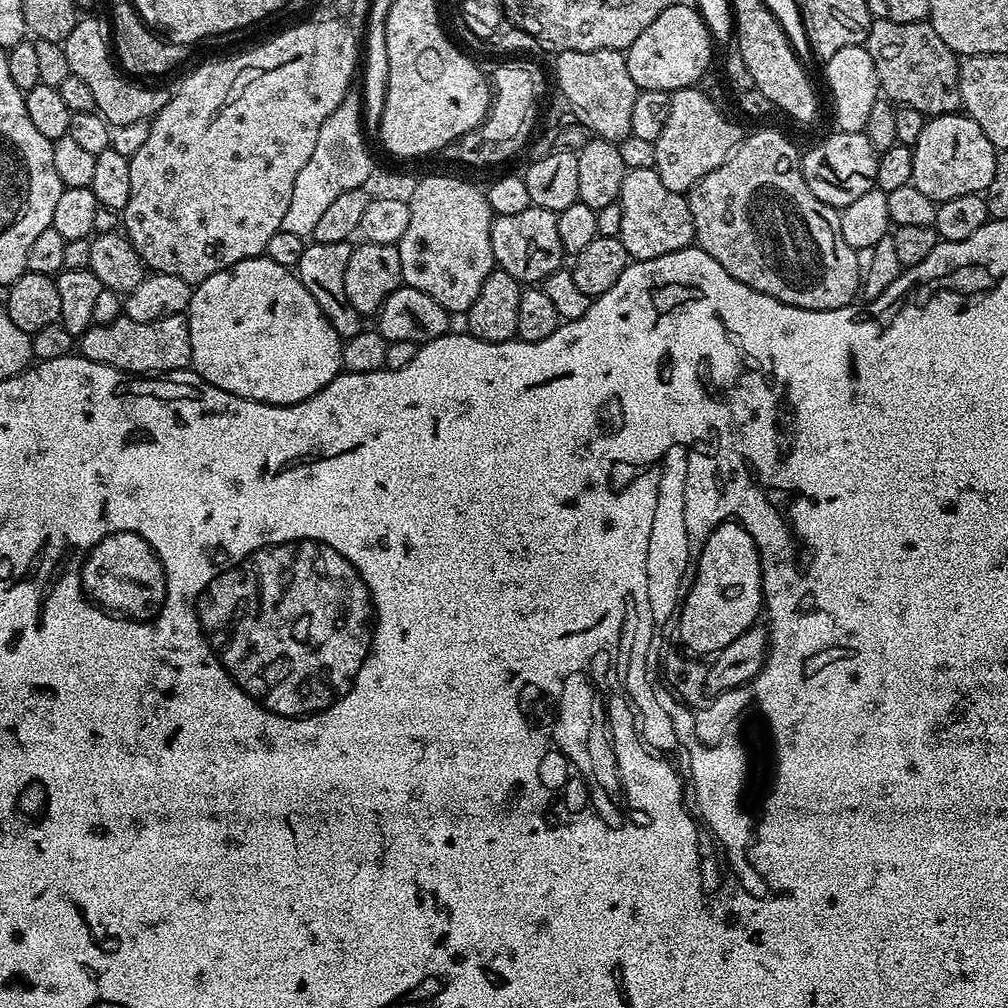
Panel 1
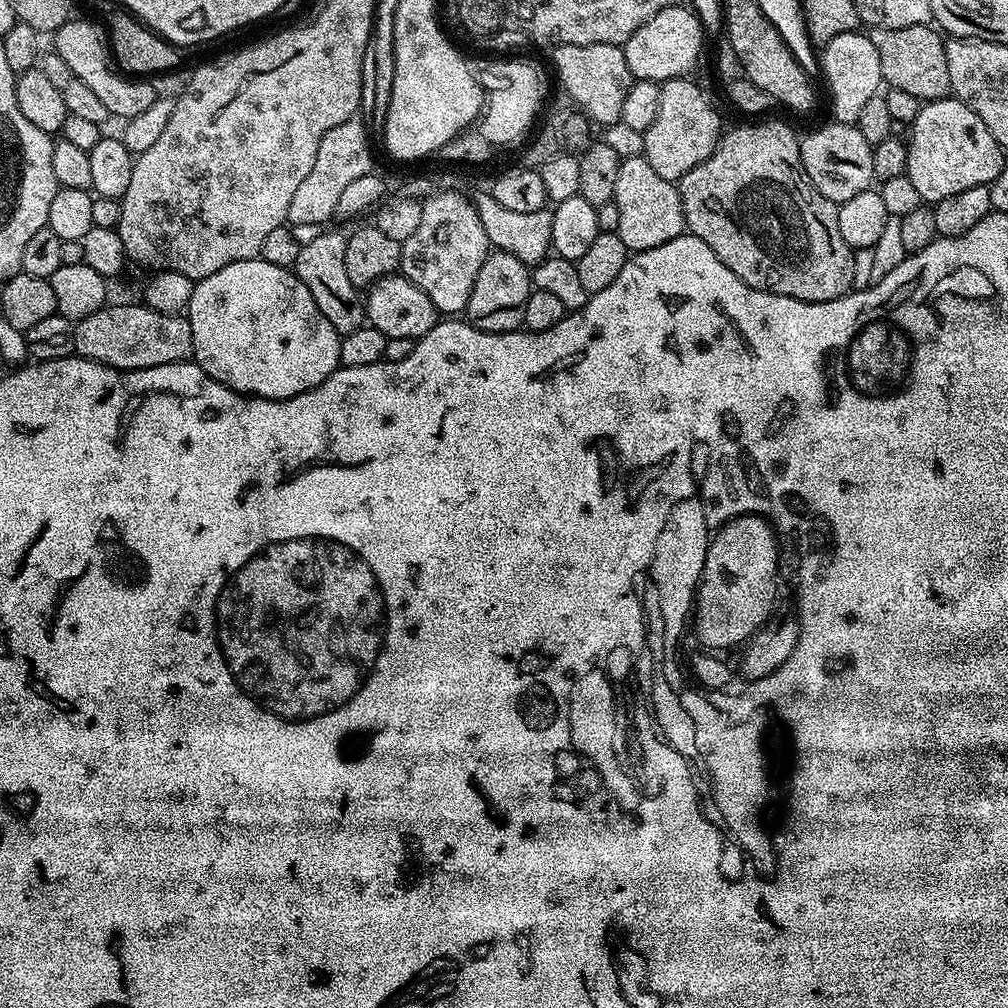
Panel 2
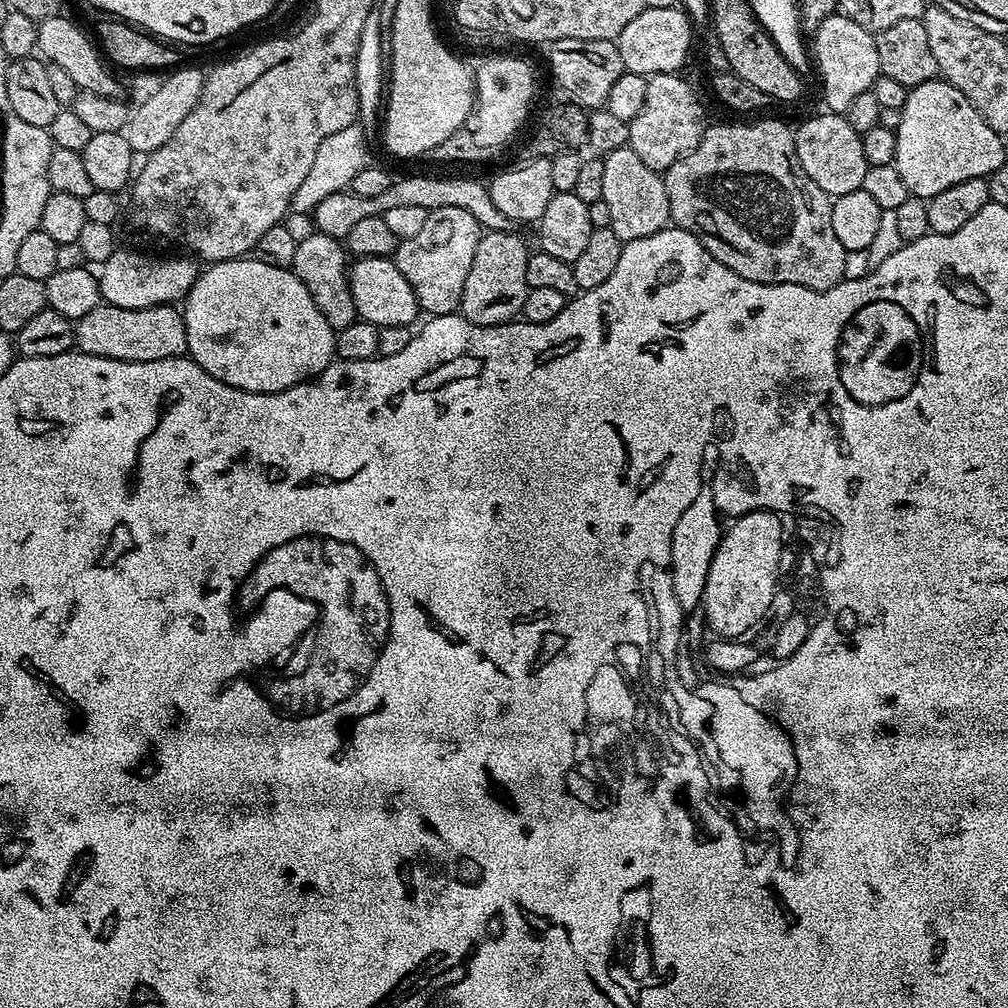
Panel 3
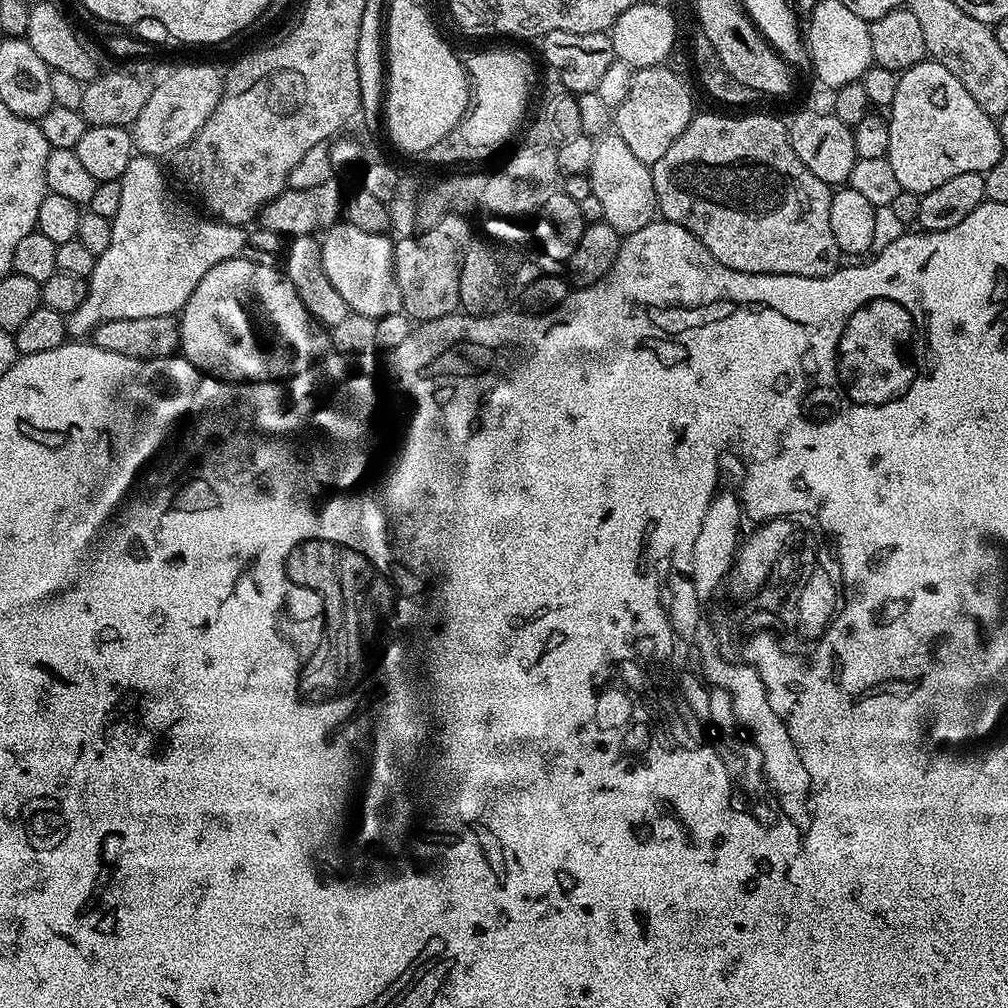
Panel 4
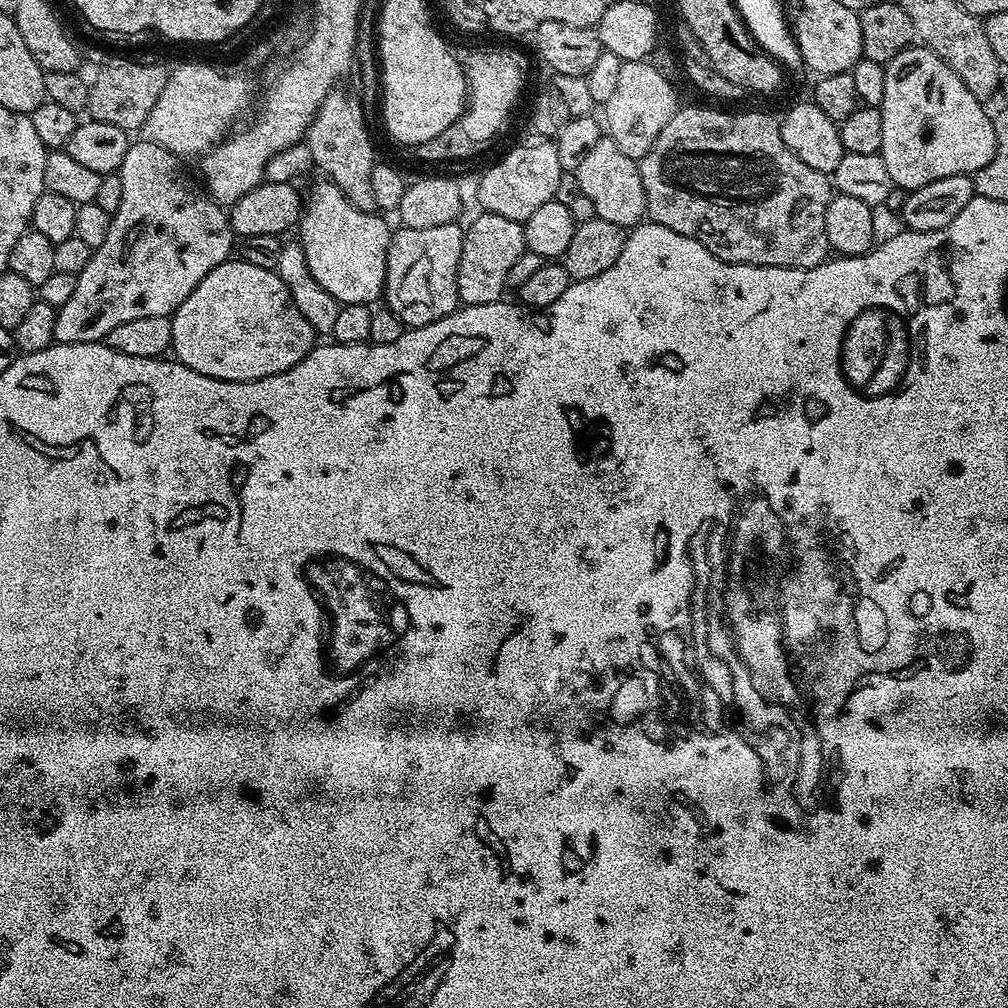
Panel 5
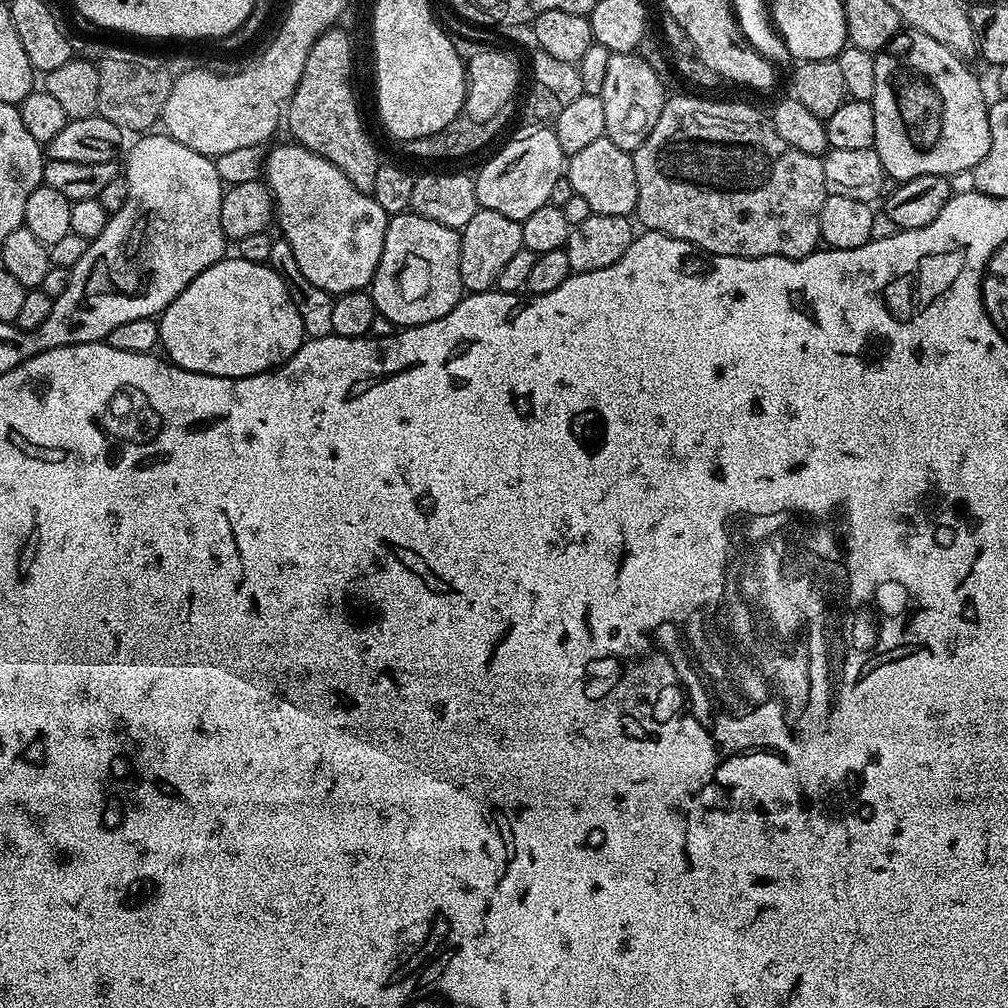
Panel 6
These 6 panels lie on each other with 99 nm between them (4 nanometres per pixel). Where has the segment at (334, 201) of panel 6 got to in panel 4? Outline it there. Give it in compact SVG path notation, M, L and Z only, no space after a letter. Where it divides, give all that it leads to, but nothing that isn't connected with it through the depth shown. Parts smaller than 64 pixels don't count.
M337 222L323 233L320 240L320 253L322 254L322 268L326 270L326 278L342 299L346 301L349 312L366 314L370 318L380 320L386 314L394 314L402 309L402 294L398 290L396 271L394 270L394 240L391 235L379 232L370 234L367 230L360 230L358 226L347 222Z

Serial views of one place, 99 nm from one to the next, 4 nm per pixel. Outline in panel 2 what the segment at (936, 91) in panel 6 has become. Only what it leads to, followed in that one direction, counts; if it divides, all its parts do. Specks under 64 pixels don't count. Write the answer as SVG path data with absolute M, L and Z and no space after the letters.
M955 98L921 103L919 114L912 119L910 131L912 133L906 136L906 174L910 182L914 182L914 190L918 190L921 201L932 206L942 202L942 198L950 198L950 194L970 190L970 186L991 185L1006 162L1005 149L994 142L994 134L986 130L982 118Z

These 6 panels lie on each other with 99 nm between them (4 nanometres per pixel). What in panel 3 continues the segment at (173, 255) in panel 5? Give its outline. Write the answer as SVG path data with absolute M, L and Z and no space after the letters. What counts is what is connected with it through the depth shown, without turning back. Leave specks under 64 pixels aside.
M113 252L98 272L101 301L122 306L126 310L142 310L159 304L174 304L185 299L196 281L198 266L193 259L181 257L155 260L154 257L143 256L140 252Z

